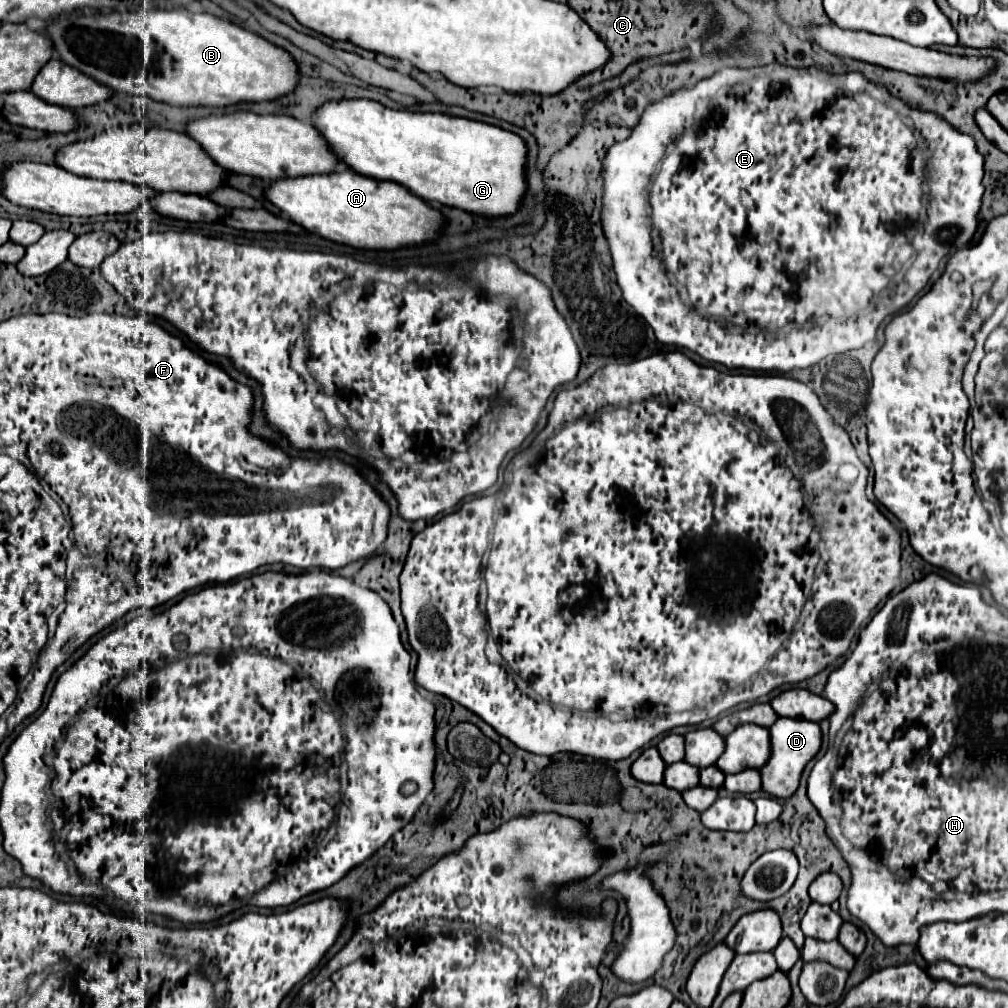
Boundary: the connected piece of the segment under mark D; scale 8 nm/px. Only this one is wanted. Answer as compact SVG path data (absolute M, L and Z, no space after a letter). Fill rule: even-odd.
M779 718L775 726L769 728L769 734L771 734L771 756L767 764L759 768L761 784L763 784L763 790L775 798L789 798L799 786L803 768L819 752L821 730L817 722L799 720L799 718Z

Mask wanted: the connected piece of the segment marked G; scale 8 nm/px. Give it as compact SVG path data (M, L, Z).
M365 98L329 100L313 112L311 122L317 128L317 132L325 138L329 150L347 168L375 180L397 182L423 200L435 200L439 204L463 208L467 212L483 216L507 216L517 210L519 200L525 192L525 178L523 178L523 166L527 158L525 142L517 134L507 132L493 124L439 112L433 114L433 112L391 110L379 102Z

